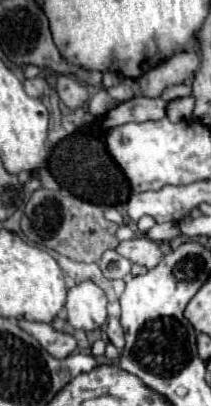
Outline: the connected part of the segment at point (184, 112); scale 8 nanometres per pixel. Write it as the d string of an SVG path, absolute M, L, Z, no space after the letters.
M178 97L178 99L172 99L168 103L168 119L178 123L178 121L184 121L184 119L190 119L192 117L192 111L194 111L194 97Z

